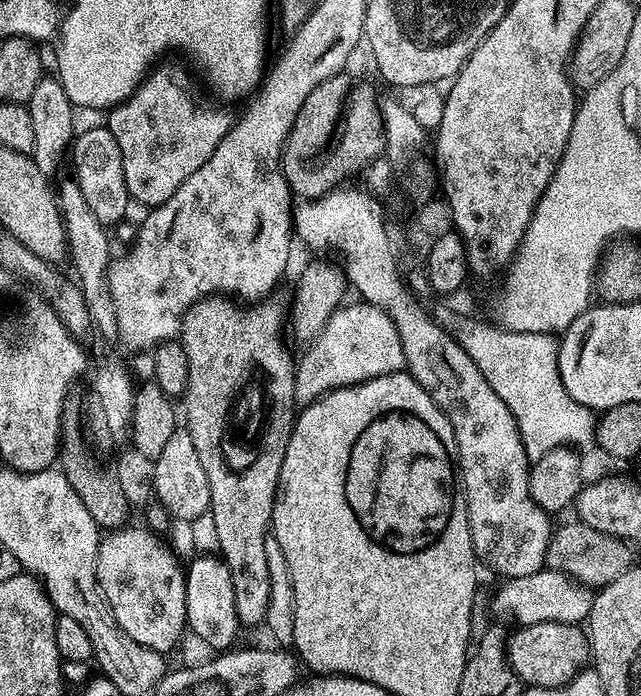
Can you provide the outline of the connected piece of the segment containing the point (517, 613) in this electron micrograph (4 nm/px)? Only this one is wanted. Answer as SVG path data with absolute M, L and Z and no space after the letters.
M541 570L526 578L505 579L492 600L492 608L504 620L517 620L520 626L540 622L562 622L579 625L587 621L594 595L591 587L579 584L563 572Z

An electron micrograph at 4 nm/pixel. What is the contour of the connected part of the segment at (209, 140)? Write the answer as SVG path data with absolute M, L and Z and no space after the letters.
M160 62L144 77L142 83L129 100L107 113L106 126L114 134L114 142L122 150L123 170L126 174L129 197L140 204L155 206L165 204L173 194L218 150L218 144L226 138L232 128L234 116L231 116L219 103L203 104L192 89L192 80L176 64Z

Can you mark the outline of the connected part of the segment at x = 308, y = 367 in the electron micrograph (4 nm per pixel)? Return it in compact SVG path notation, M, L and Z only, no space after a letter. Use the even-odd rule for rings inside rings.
M363 302L345 303L330 314L330 322L318 334L318 338L312 341L308 352L296 367L296 403L303 406L313 404L320 396L327 392L333 392L336 388L349 388L351 384L361 384L367 380L373 380L386 374L405 371L406 361L404 358L404 347L400 341L400 335L392 317L383 308L375 308L373 304Z

